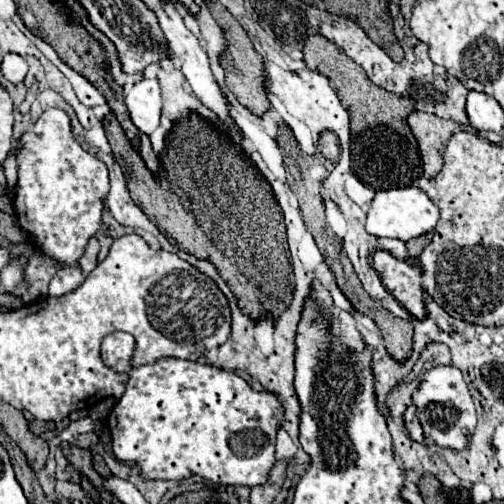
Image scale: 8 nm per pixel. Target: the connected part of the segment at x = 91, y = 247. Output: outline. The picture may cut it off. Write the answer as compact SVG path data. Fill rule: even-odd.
M93 237L93 239L89 239L89 245L87 245L83 257L79 259L79 265L81 265L85 277L97 267L97 263L99 263L99 261L97 261L97 255L99 255L99 241Z

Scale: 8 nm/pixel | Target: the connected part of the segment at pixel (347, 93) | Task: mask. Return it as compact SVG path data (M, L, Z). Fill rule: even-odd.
M311 35L303 47L305 63L309 69L325 75L339 95L343 107L351 117L351 169L365 185L379 189L407 187L415 185L423 175L423 165L419 157L417 141L407 125L407 117L415 111L413 101L409 97L401 97L397 93L389 93L369 81L365 69L361 69L355 61L351 61L345 51L333 41Z

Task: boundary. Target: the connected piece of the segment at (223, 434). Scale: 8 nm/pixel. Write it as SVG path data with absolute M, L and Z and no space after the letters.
M163 357L157 359L153 363L141 365L137 369L131 369L129 373L129 383L127 383L127 391L123 393L123 397L119 399L119 403L113 407L113 411L109 413L107 425L109 431L113 435L113 453L119 461L125 463L137 463L141 467L141 477L151 481L151 479L173 479L173 481L181 481L181 479L189 479L191 475L201 475L203 479L215 483L215 485L247 485L247 487L255 487L255 485L263 485L267 481L267 475L275 463L275 433L279 429L283 421L283 407L277 401L275 395L271 393L257 393L251 389L251 385L239 377L233 371L225 371L213 365L201 365L195 361L181 361L181 359L171 359L171 357Z

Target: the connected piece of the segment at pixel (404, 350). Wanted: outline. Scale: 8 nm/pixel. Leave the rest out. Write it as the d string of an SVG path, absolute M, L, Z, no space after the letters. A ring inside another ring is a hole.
M379 311L379 317L373 317L381 329L385 347L395 361L409 359L413 351L413 325L405 319L397 319L387 315L387 311Z

